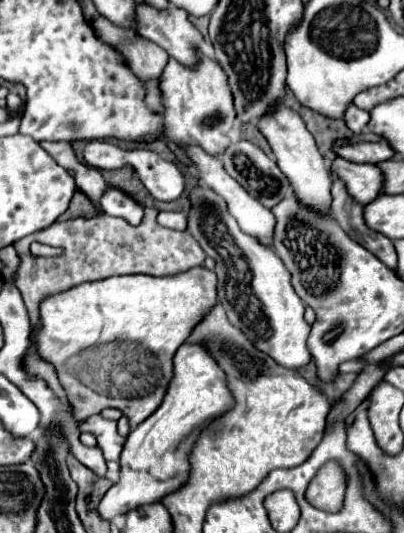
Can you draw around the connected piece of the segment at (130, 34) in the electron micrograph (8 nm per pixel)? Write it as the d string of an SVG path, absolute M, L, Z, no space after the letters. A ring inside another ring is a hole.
M99 16L92 25L97 37L104 40L103 36L107 34L107 44L125 53L125 59L129 59L129 65L135 69L139 79L147 81L161 75L169 59L167 53L153 41L141 37L137 29L115 26L103 16Z

